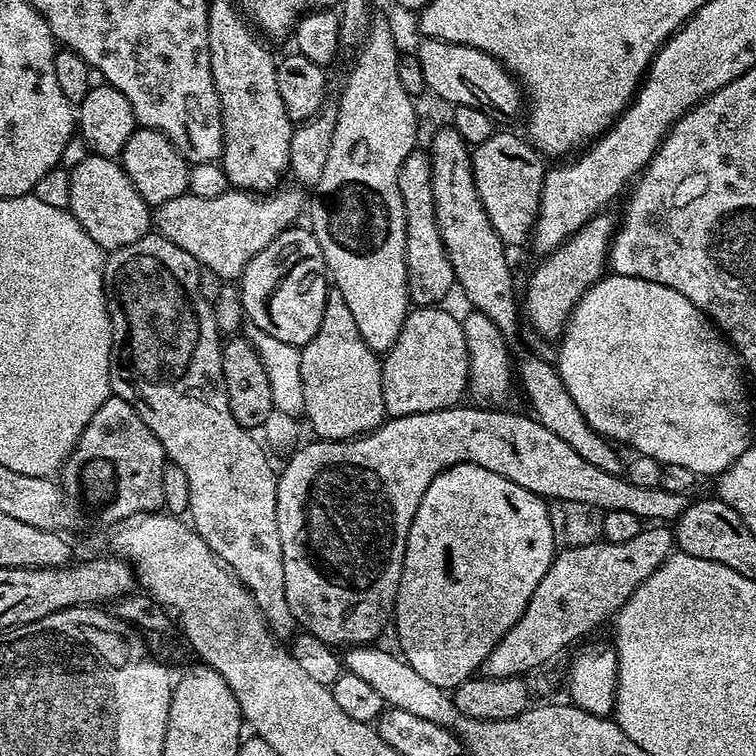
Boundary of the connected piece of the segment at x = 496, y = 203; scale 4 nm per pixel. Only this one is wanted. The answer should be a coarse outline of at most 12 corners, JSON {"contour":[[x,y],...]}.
{"contour":[[496,130],[470,152],[478,198],[505,246],[527,245],[546,164]]}

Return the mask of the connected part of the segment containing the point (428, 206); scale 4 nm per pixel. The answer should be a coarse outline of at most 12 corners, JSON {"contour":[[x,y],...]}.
{"contour":[[432,157],[398,170],[408,299],[436,306],[454,288],[434,214]]}

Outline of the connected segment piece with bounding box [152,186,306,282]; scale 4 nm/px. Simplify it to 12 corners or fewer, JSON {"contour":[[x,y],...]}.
{"contour":[[305,193],[185,194],[152,208],[159,236],[236,282],[299,221]]}

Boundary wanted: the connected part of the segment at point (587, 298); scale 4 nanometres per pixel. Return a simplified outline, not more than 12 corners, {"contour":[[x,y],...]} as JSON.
{"contour":[[605,274],[556,370],[605,440],[719,477],[738,353],[678,290]]}

